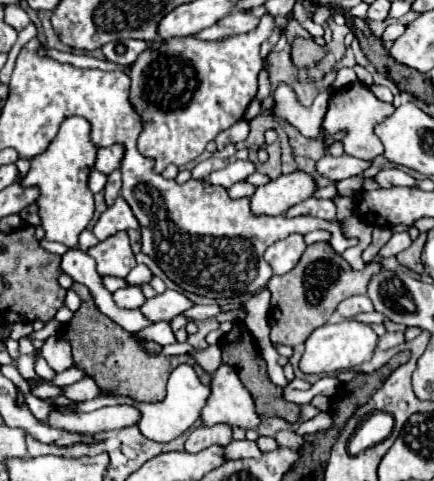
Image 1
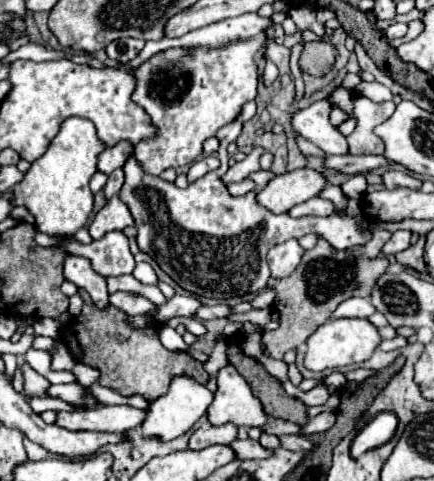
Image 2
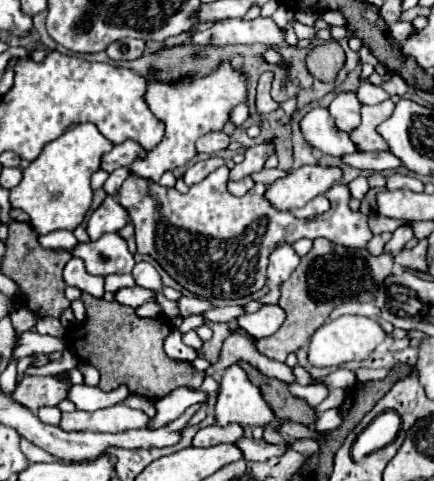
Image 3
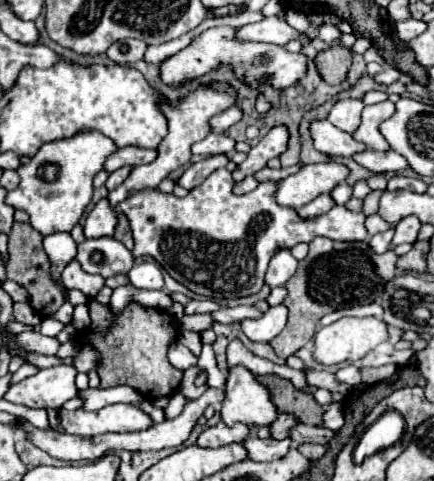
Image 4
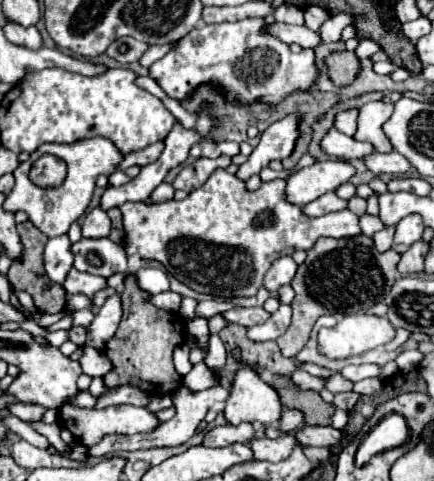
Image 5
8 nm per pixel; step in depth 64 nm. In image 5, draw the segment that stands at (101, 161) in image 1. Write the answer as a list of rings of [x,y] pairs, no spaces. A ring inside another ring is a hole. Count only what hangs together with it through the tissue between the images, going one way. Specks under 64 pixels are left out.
[[[158,140],[156,144],[144,148],[144,150],[138,150],[138,152],[130,152],[130,154],[126,154],[124,160],[118,164],[118,170],[130,168],[130,166],[146,166],[146,164],[156,162],[158,156],[160,156],[160,148],[164,148],[164,140]]]

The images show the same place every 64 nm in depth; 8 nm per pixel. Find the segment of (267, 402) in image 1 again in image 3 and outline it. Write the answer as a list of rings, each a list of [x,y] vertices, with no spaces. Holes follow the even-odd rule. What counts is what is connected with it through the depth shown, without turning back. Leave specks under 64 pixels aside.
[[[240,362],[240,366],[246,370],[250,380],[262,390],[264,400],[270,404],[270,408],[274,410],[276,416],[280,416],[284,420],[300,422],[300,424],[306,424],[306,426],[312,426],[316,422],[316,418],[318,418],[316,410],[312,406],[308,406],[306,400],[294,396],[288,390],[286,382],[280,382],[276,378],[268,378],[246,362]]]

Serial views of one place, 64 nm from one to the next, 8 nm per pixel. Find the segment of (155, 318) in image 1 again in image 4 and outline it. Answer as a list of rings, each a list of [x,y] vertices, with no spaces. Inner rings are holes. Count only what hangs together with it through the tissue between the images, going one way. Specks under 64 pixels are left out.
[[[212,299],[192,300],[192,302],[184,308],[184,312],[186,312],[186,314],[212,314],[212,312],[216,312],[216,308],[220,308],[220,304]]]

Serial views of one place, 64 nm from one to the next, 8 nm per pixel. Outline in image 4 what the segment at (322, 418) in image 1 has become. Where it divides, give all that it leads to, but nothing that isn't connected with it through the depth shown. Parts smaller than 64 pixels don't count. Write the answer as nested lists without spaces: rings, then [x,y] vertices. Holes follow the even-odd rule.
[[[334,402],[334,404],[330,404],[328,406],[328,412],[326,412],[326,416],[324,416],[324,428],[330,428],[330,430],[338,430],[340,426],[344,424],[344,414],[342,414],[342,406],[338,404],[338,402]]]

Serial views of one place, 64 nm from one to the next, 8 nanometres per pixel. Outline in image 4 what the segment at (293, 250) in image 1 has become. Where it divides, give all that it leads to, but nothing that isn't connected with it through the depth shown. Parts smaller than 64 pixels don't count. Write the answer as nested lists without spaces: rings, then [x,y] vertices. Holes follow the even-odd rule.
[[[290,250],[276,252],[276,256],[270,260],[270,266],[266,272],[266,284],[270,288],[284,286],[294,276],[296,268],[298,268],[298,260],[290,254]]]

